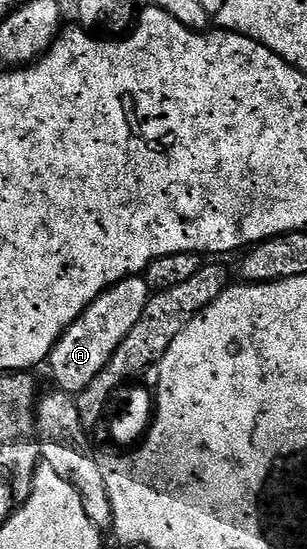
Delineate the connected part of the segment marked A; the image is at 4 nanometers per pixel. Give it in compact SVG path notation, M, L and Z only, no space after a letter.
M143 277L127 278L112 286L104 294L99 294L86 312L82 314L60 337L58 344L48 355L47 365L52 366L52 378L55 385L65 394L78 395L104 368L114 352L126 336L130 336L130 328L138 324L142 312L146 312L146 304L150 291Z

